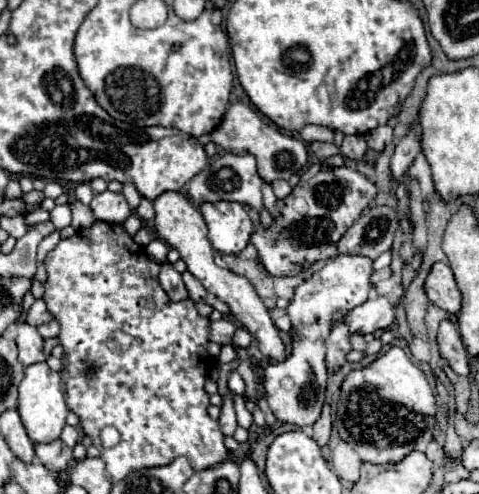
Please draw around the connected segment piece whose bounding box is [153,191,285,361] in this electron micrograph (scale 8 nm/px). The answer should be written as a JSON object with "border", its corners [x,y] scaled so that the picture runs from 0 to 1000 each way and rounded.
{"border":[[[344,387],[319,407],[319,419],[324,419],[324,464],[328,464],[332,484],[353,492],[361,504],[370,504],[378,512],[378,524],[390,532],[395,553],[403,561],[411,561],[432,589],[449,593],[461,609],[470,609],[482,621],[486,650],[507,658],[541,690],[545,715],[553,715],[557,723],[566,723],[574,731],[595,727],[595,698],[591,698],[591,690],[582,682],[582,670],[578,670],[578,662],[574,662],[574,654],[566,646],[562,626],[545,613],[541,597],[532,593],[528,577],[511,561],[491,557],[491,553],[470,549],[470,545],[449,536],[445,500],[441,500],[441,492],[432,484],[428,443],[424,443],[420,427],[399,411],[390,391]]]}

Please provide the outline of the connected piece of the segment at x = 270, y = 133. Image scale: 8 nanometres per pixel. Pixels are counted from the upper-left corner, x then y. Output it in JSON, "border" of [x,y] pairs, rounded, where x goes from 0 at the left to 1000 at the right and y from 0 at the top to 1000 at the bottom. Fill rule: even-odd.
{"border":[[[503,204],[486,209],[474,221],[461,253],[441,269],[441,281],[449,289],[457,289],[470,306],[482,306],[482,310],[516,306],[516,310],[532,314],[541,358],[557,370],[570,370],[578,362],[603,362],[612,350],[624,350],[641,330],[641,294],[637,289],[628,289],[612,273],[595,273],[578,257],[566,261],[566,253],[553,249],[528,217],[520,217]]]}

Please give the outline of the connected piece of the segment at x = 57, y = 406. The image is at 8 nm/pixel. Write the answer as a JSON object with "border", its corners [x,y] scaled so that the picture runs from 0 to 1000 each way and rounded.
{"border":[[[69,735],[52,743],[52,763],[40,779],[35,832],[69,897],[102,897],[106,889],[119,889],[127,881],[127,868],[136,864],[136,844],[144,836],[136,820],[136,796],[127,787],[127,759],[106,751],[98,735]]]}

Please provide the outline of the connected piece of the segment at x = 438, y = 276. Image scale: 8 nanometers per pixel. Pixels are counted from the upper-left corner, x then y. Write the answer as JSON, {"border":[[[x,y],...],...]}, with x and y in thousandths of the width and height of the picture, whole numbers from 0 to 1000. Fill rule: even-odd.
{"border":[[[908,532],[887,565],[887,597],[916,626],[950,638],[962,621],[962,593],[950,577],[937,536]]]}

